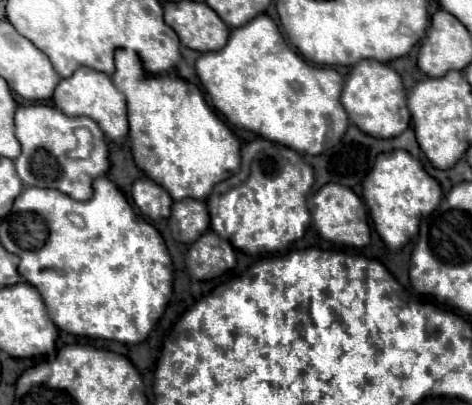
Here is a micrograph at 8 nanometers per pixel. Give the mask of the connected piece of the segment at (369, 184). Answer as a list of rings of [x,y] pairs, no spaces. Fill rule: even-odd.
[[[401,149],[391,153],[381,153],[381,157],[377,157],[373,169],[363,181],[363,199],[367,212],[375,223],[377,233],[381,235],[385,245],[393,251],[401,249],[411,237],[417,235],[419,221],[429,213],[433,213],[433,209],[437,209],[441,197],[443,191],[439,181],[433,179],[423,169],[419,159]]]

